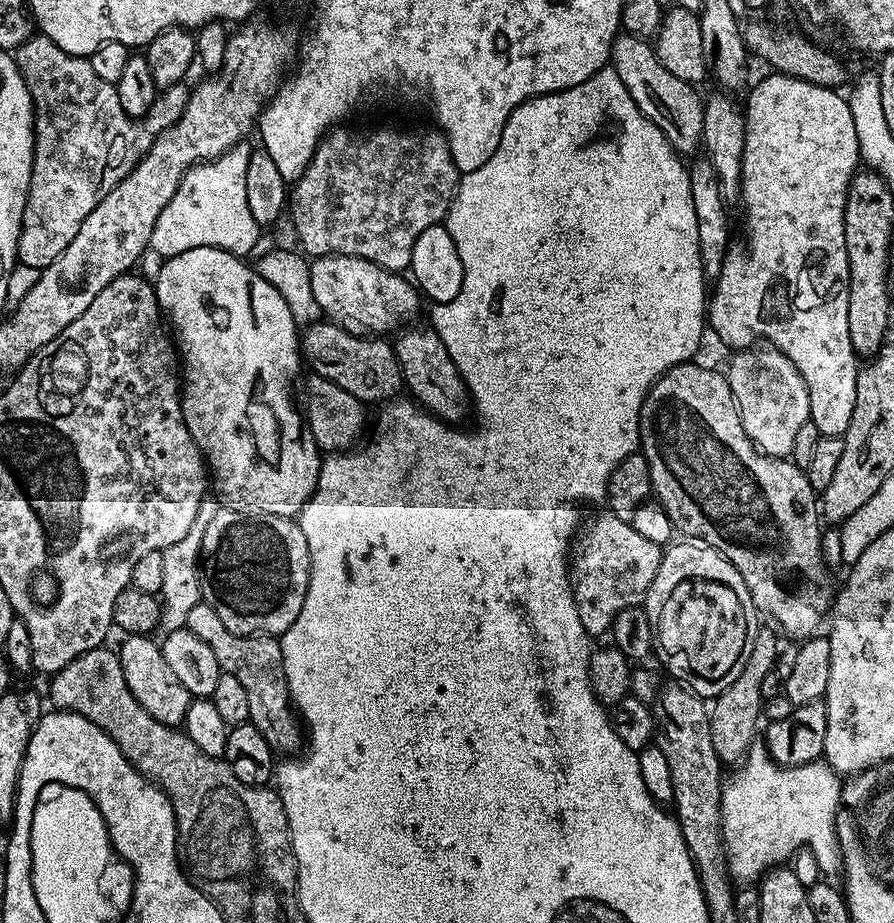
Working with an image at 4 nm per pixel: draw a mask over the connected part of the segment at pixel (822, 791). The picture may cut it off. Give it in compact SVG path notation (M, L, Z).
M753 743L752 749L749 750L746 759L735 769L736 772L732 777L728 776L723 781L721 790L721 830L724 833L724 845L727 848L728 872L731 879L736 882L756 882L763 877L764 873L771 872L777 866L784 866L795 857L796 853L801 850L807 850L818 858L818 866L823 875L832 878L832 875L841 871L840 847L836 841L836 812L840 808L840 789L842 787L841 777L826 762L817 762L814 764L803 764L793 768L781 768L775 764L772 755L769 754L767 747L763 743Z

